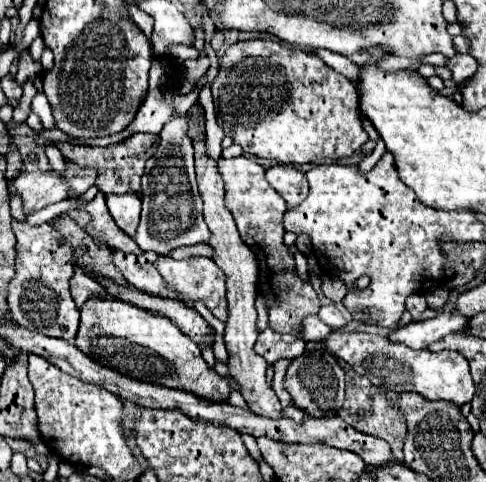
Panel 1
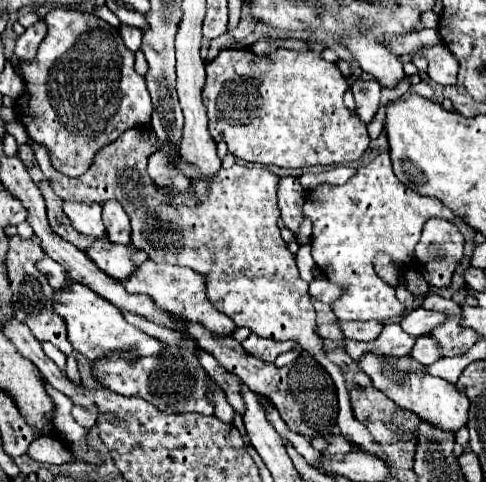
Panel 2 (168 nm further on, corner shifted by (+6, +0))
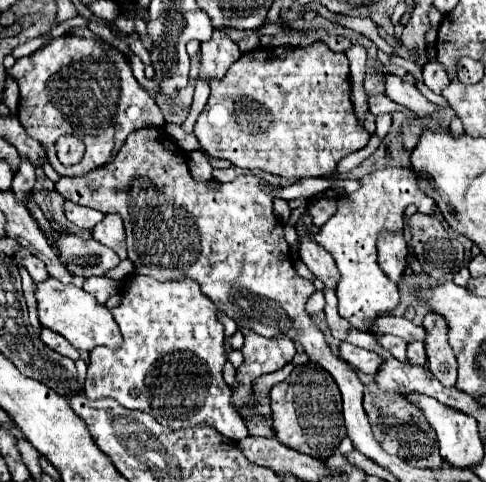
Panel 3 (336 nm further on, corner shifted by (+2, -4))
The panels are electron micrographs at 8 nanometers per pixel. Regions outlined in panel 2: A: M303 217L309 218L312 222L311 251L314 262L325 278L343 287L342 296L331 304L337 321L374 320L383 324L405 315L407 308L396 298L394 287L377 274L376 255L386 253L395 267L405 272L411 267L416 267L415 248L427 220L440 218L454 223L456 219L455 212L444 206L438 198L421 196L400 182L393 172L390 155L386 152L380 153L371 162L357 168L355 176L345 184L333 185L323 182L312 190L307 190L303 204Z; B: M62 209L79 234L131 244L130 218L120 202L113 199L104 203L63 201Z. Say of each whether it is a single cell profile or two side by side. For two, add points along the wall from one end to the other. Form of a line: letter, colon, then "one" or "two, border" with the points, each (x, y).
A: one
B: two, border (103, 203), (101, 219), (107, 238)

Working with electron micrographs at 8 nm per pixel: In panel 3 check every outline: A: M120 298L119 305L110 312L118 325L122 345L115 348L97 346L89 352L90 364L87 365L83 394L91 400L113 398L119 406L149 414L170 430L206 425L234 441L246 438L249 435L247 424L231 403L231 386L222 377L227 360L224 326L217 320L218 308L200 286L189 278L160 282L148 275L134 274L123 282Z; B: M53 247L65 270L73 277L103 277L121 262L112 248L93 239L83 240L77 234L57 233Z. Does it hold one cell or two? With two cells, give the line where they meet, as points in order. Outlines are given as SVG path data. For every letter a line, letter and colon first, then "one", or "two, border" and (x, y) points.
A: one
B: one

